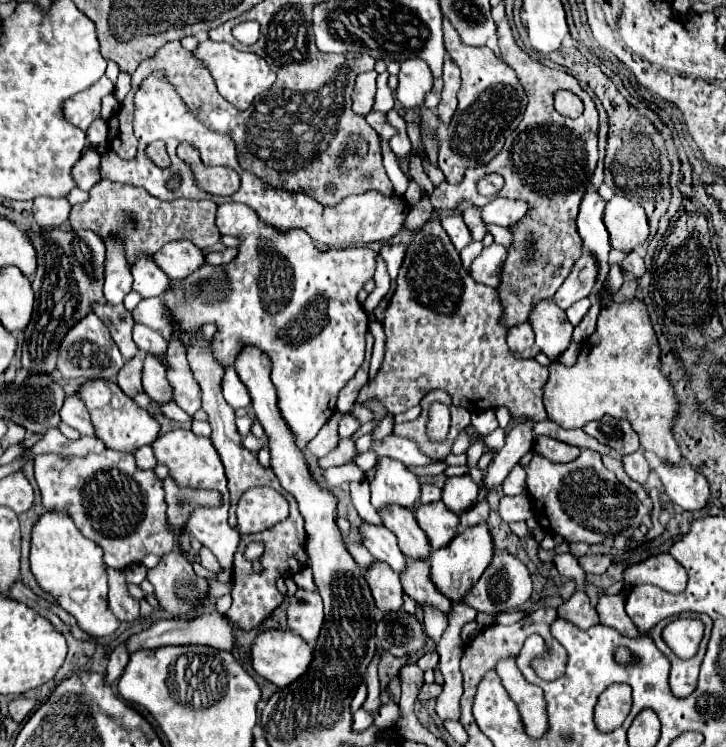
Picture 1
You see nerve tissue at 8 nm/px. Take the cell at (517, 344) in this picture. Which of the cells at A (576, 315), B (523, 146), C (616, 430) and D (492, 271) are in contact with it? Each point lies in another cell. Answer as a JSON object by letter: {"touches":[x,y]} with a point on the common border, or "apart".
{"A":"apart","B":{"touches":[518,324]},"C":"apart","D":"apart"}

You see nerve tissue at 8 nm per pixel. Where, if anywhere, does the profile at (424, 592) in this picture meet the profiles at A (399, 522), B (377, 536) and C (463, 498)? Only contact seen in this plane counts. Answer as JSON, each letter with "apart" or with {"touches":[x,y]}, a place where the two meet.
{"A":{"touches":[417,559]},"B":{"touches":[405,567]},"C":"apart"}

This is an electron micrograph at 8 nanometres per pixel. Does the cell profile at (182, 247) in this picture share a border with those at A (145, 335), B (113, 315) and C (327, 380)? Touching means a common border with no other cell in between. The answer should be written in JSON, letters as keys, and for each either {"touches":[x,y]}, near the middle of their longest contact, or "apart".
{"A":"apart","B":"apart","C":{"touches":[190,274]}}

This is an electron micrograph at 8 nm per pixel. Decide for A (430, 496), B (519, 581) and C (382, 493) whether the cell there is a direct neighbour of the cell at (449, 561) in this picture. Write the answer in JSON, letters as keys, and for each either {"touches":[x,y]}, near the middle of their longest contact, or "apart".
{"A":"apart","B":{"touches":[478,578]},"C":"apart"}

